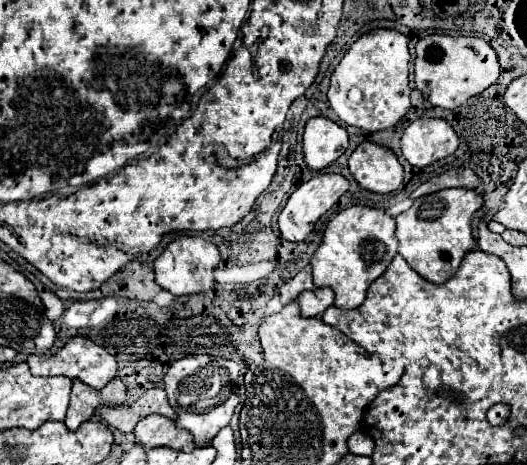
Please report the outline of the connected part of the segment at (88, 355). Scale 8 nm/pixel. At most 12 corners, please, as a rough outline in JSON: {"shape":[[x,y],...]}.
{"shape":[[85,336],[29,356],[33,376],[79,378],[101,390],[117,360]]}

